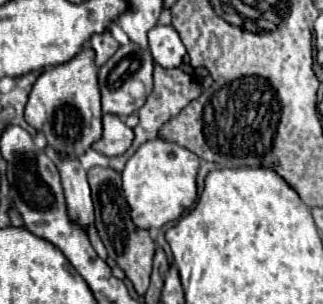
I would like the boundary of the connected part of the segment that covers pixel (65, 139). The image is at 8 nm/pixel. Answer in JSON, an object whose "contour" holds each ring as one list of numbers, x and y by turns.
{"contour":[[86,46,70,62,46,70,34,84,28,104,26,122,44,134,46,144,52,152,62,158,80,160,94,142,102,138,102,110,100,90,94,66,94,52]]}

